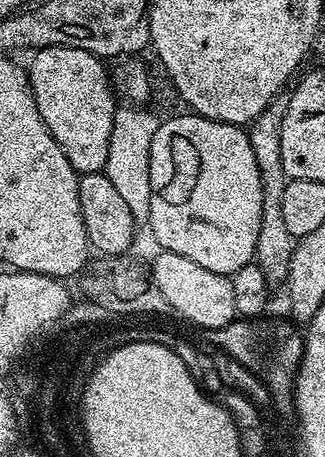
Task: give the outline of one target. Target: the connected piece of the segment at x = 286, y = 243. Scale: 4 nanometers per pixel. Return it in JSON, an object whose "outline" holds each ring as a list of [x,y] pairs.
{"outline":[[[281,92],[270,100],[268,106],[247,127],[250,148],[254,148],[254,160],[258,160],[258,176],[262,176],[262,224],[258,228],[255,264],[262,268],[269,287],[287,283],[294,240],[286,232],[282,217],[282,192],[290,181],[282,168],[282,120],[288,107],[288,94]]]}

